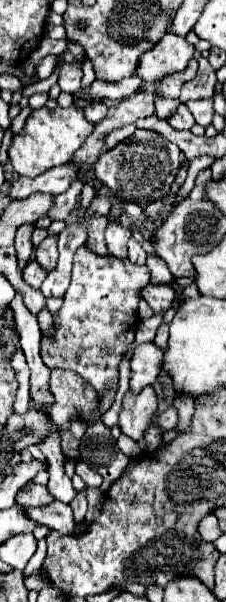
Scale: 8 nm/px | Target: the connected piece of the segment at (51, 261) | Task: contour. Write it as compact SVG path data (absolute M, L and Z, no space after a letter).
M46 236L40 246L36 248L36 260L42 264L42 268L46 268L48 272L54 270L56 260L58 260L58 250L56 250L56 236Z

